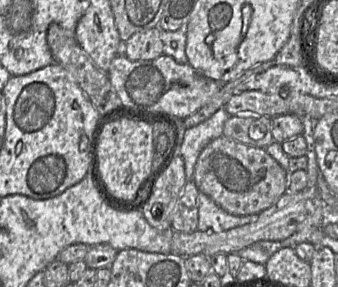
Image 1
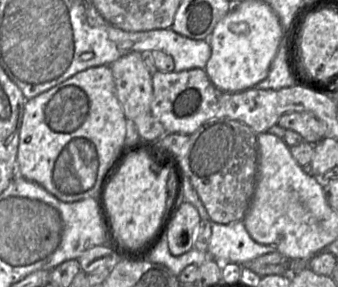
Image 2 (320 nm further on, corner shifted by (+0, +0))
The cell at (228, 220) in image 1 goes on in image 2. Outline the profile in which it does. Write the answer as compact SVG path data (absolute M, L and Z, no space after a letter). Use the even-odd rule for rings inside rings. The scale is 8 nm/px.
M242 220L229 224L211 223L211 238L208 253L219 263L244 265L259 256L276 252L276 246L254 241Z

